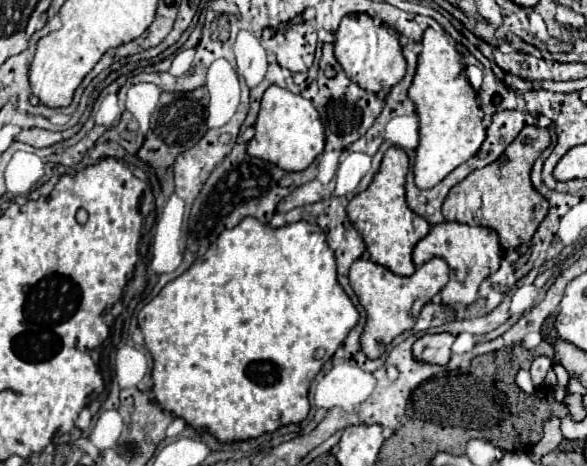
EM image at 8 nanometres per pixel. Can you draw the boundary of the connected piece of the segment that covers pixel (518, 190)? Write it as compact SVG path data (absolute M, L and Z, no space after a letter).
M526 126L496 162L474 170L448 192L442 204L444 220L492 228L498 234L502 248L516 248L530 242L538 224L548 214L546 198L532 188L530 168L548 146L550 134L546 128Z

